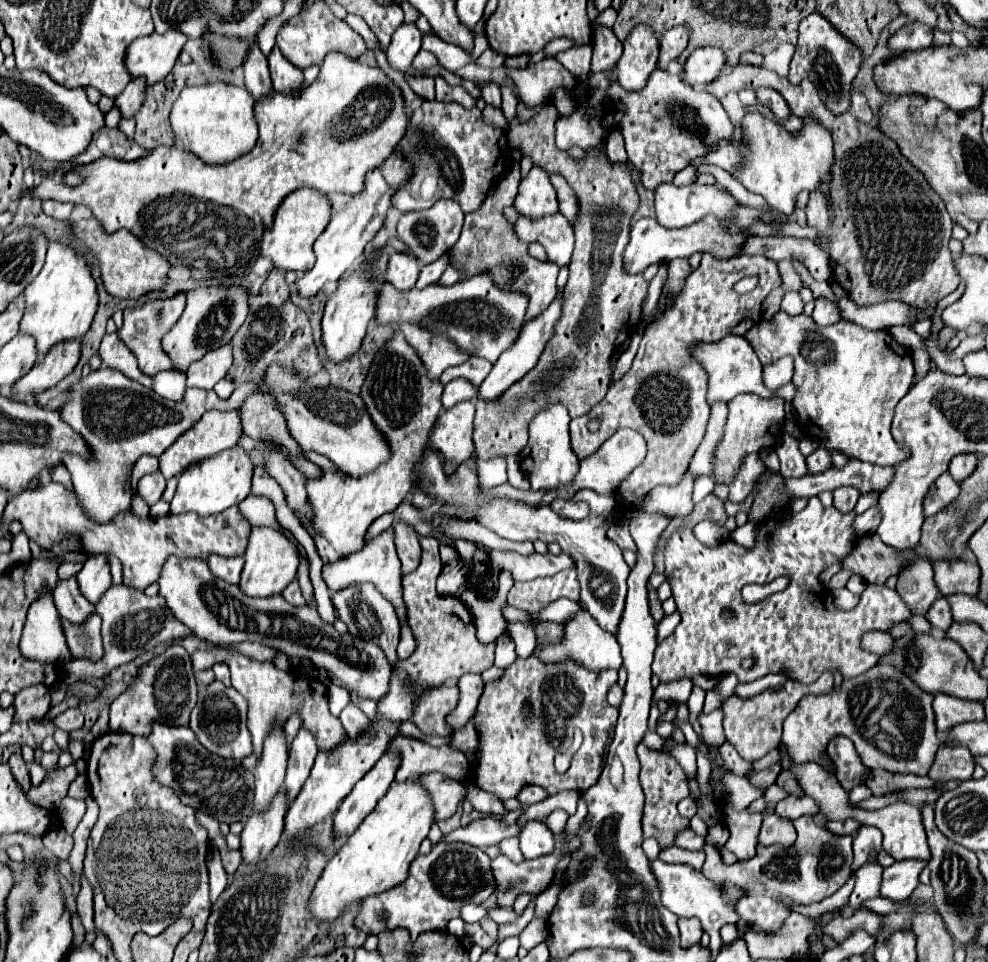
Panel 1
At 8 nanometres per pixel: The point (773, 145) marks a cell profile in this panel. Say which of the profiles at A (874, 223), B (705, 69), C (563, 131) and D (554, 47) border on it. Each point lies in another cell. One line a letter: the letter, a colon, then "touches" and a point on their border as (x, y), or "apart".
A: touches (833, 154)
B: apart
C: touches (724, 138)
D: apart

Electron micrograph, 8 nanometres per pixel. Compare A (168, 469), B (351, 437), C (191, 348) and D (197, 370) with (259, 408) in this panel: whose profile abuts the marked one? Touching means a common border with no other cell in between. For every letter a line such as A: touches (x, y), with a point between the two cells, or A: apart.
A: touches (241, 420)
B: touches (285, 419)
C: apart
D: apart

